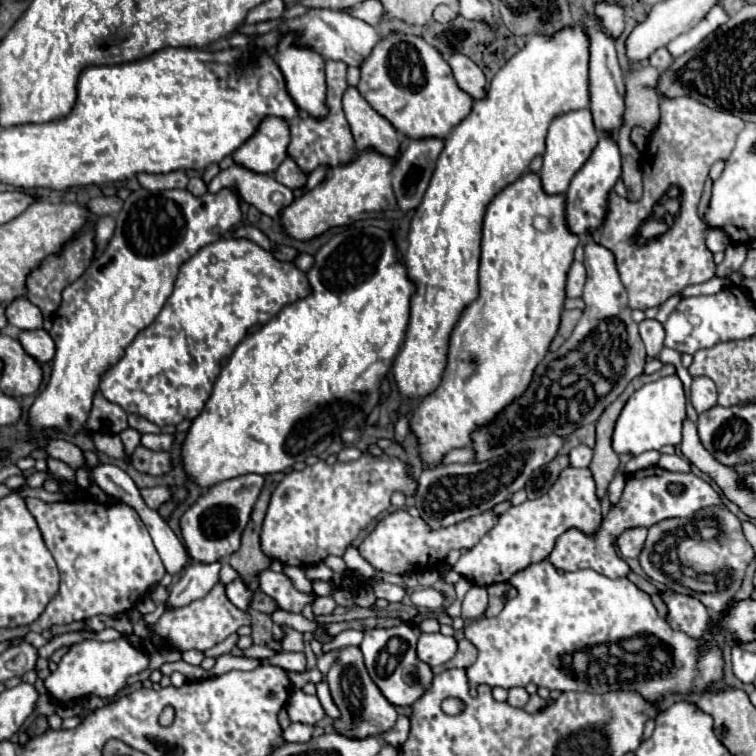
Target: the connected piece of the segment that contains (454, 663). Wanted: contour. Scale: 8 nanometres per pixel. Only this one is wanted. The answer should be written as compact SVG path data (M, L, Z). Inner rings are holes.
M460 639L458 641L458 653L444 667L460 667L460 669L466 669L466 667L470 667L474 663L476 657L478 657L478 649L468 639Z

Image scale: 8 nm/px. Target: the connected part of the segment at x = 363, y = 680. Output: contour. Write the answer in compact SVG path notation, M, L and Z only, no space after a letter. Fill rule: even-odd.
M342 647L326 679L330 685L332 699L342 713L342 717L334 721L334 727L338 733L350 735L350 737L368 737L368 735L380 735L382 731L388 731L394 727L398 717L396 707L382 695L382 691L370 679L358 647Z

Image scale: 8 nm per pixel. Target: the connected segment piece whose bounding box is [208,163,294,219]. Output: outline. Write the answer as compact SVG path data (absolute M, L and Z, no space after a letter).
M238 163L228 169L222 169L210 183L208 191L220 191L222 187L238 187L242 201L254 205L262 213L278 219L280 213L294 201L294 191L278 183L272 175L254 173Z

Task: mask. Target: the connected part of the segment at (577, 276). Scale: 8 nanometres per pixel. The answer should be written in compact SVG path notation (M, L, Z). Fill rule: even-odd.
M574 261L570 271L568 271L568 281L566 281L566 295L568 297L580 297L582 289L586 283L586 269L580 261Z

